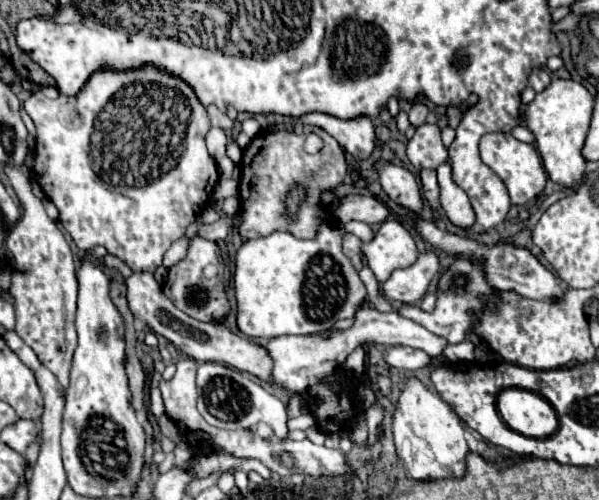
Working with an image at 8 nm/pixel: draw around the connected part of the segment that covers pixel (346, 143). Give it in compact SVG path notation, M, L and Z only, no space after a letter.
M309 113L309 115L299 117L294 132L299 133L305 124L325 129L329 135L333 135L339 141L339 145L351 157L359 161L369 159L375 149L375 129L369 117L357 117L351 121L343 121L333 115L325 115L325 113Z

